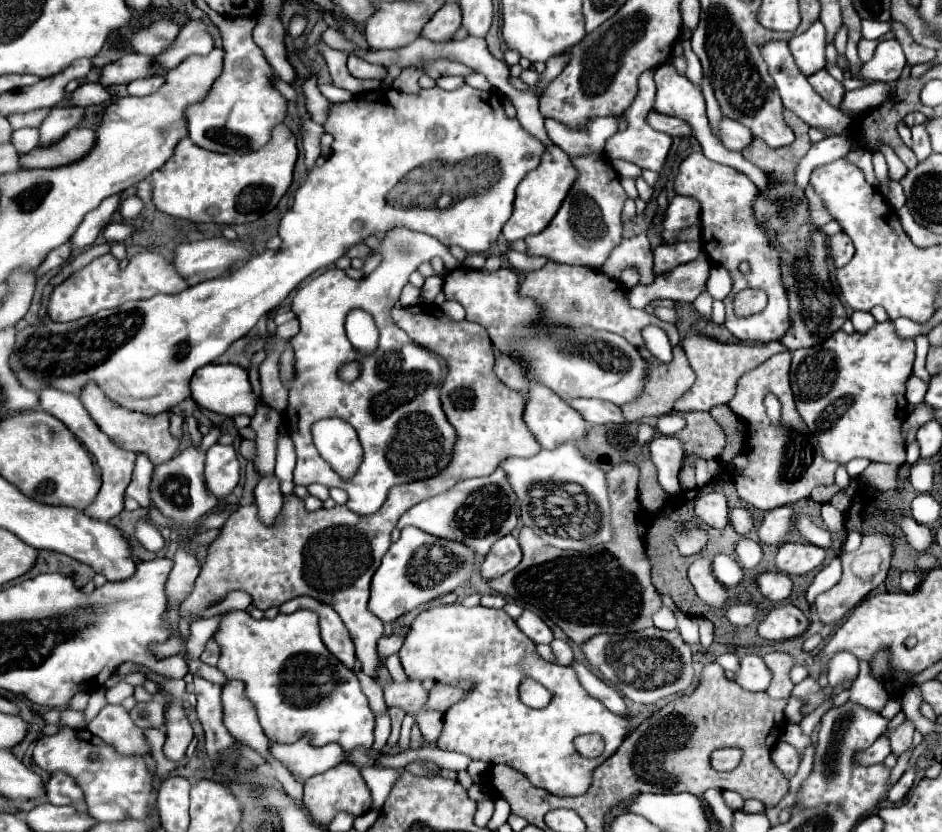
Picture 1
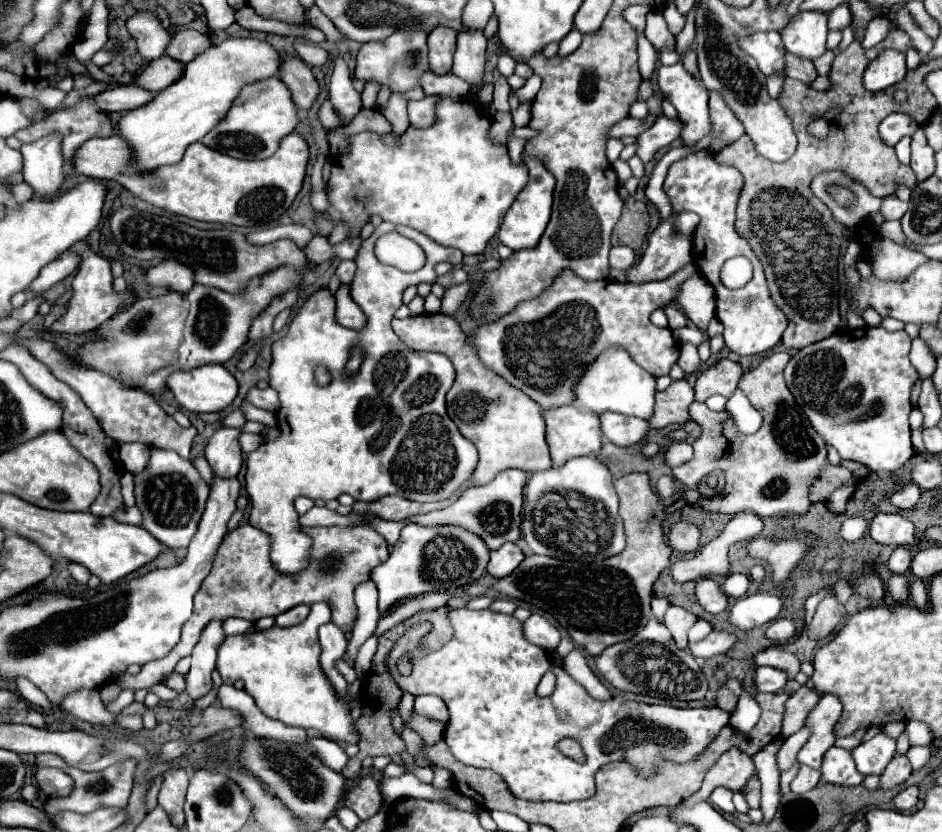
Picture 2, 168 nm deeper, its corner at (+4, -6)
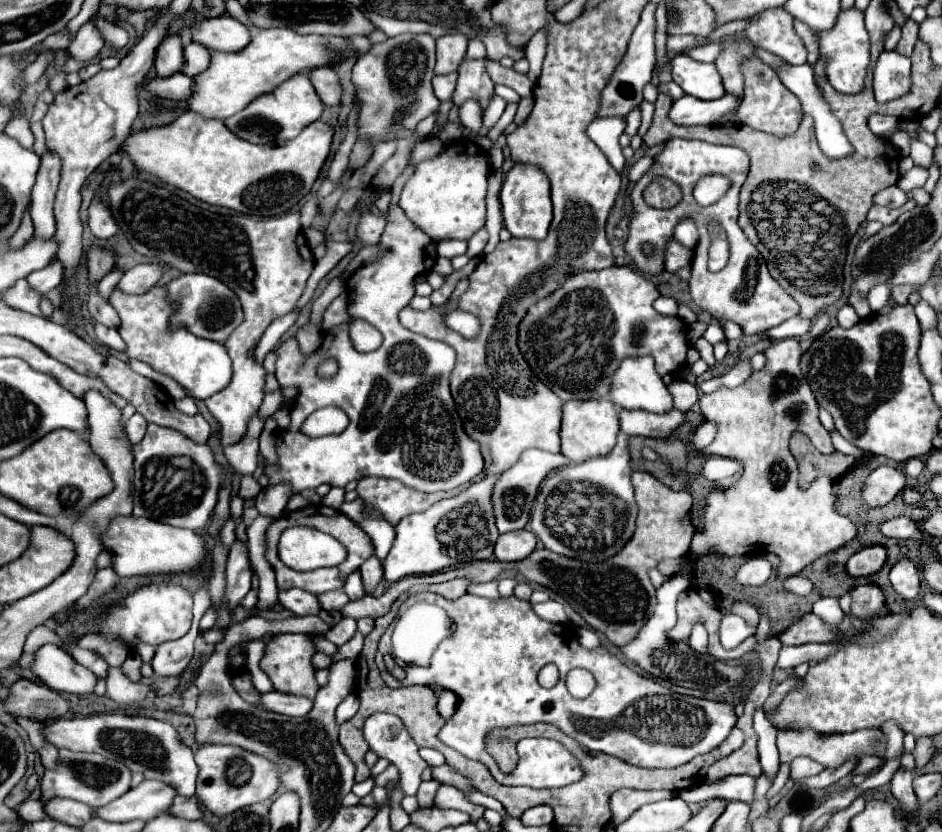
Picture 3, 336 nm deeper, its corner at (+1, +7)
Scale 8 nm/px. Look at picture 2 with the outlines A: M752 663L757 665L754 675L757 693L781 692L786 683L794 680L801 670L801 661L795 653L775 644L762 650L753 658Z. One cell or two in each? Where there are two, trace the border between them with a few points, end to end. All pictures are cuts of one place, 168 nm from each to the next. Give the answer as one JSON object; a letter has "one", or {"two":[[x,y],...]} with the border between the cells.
{"A":{"two":[[757,665],[764,664],[781,668],[789,679]]}}

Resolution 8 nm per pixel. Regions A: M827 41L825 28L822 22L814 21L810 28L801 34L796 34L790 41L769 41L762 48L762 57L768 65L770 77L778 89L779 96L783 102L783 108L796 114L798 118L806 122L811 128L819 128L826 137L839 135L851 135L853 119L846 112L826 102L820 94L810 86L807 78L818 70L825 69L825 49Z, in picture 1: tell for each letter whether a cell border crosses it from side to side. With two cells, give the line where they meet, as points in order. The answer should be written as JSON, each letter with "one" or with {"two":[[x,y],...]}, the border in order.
{"A":{"two":[[787,41],[793,62],[806,78]]}}

